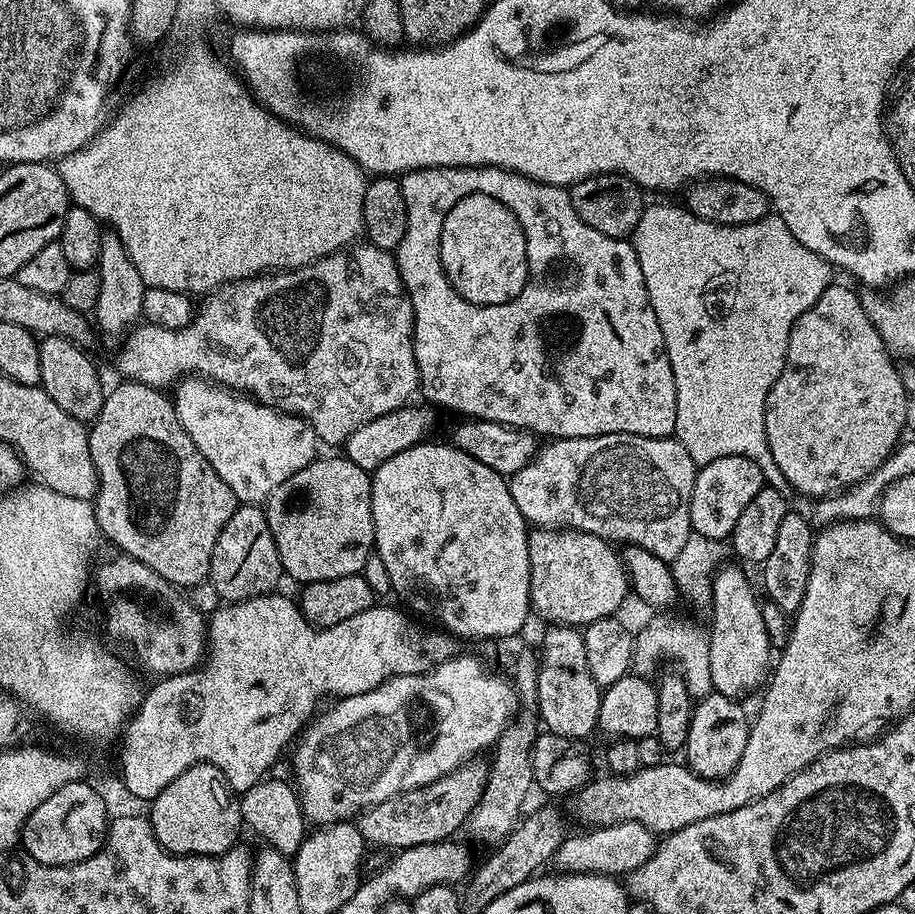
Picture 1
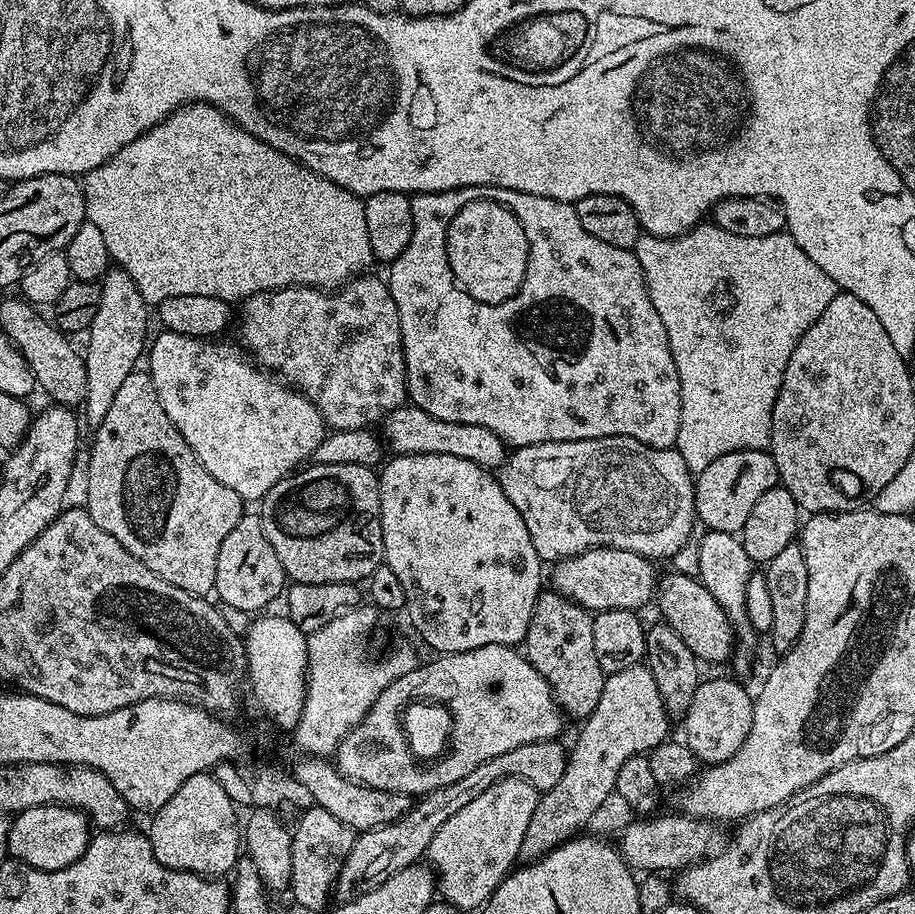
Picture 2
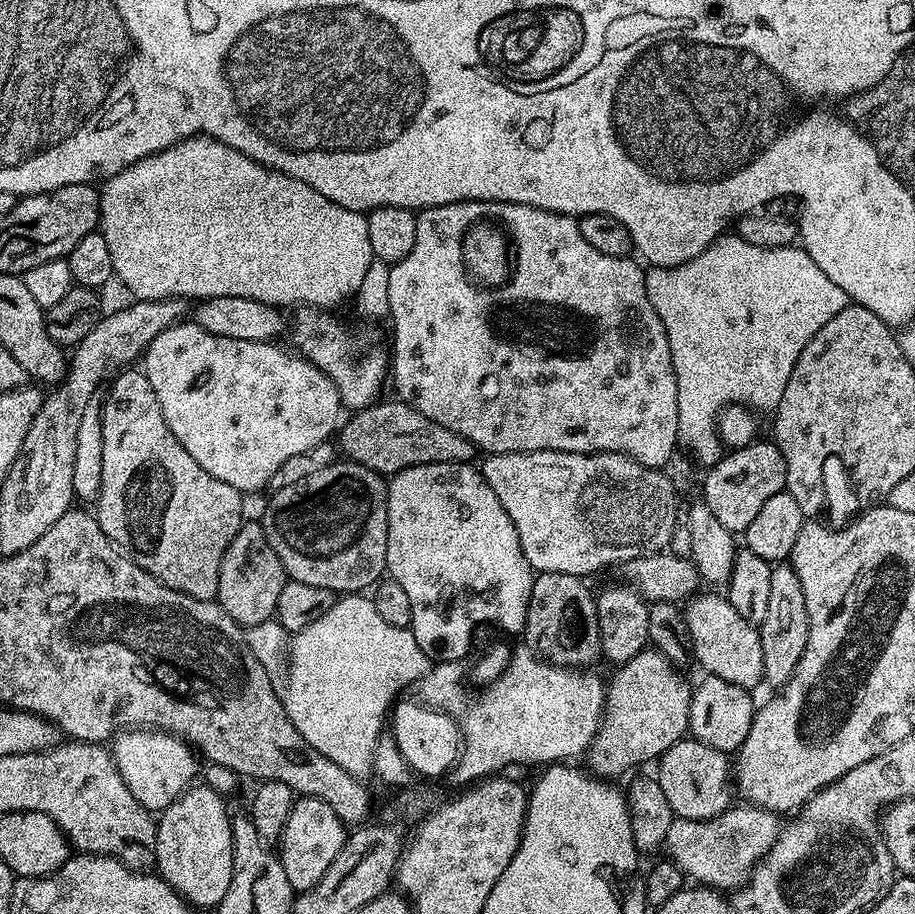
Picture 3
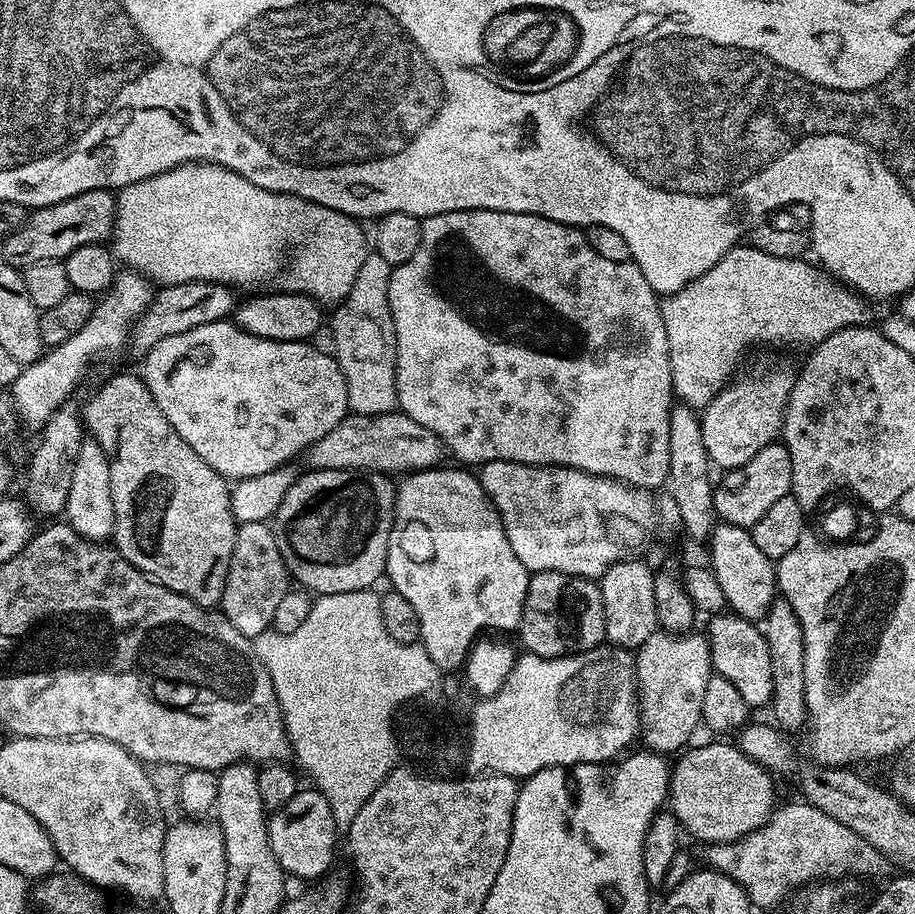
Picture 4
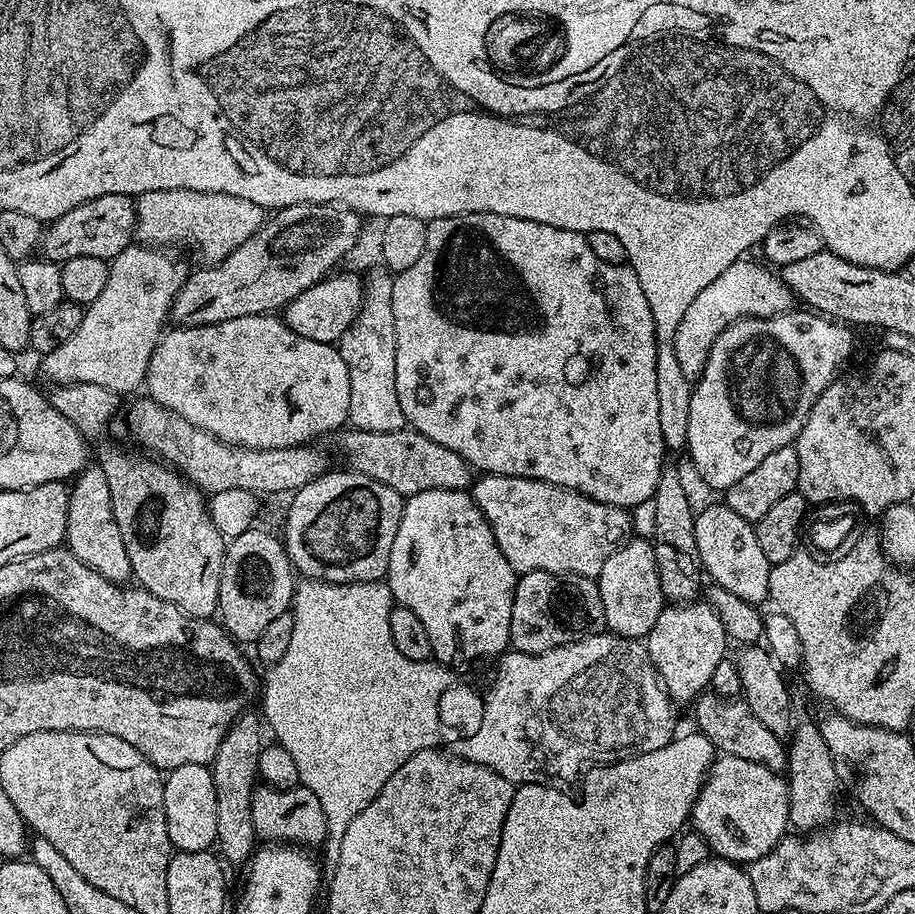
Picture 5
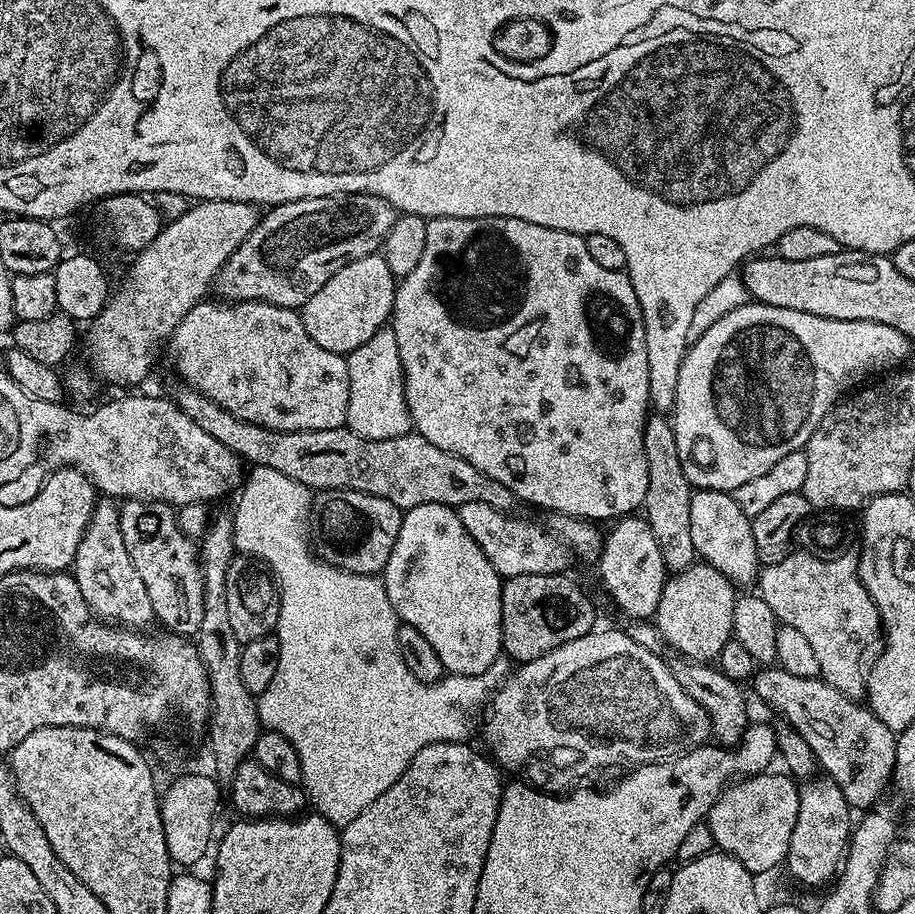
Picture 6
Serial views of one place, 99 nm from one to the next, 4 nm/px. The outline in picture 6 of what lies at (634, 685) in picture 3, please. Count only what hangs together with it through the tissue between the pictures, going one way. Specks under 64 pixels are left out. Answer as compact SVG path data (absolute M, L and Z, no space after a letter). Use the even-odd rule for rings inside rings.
M703 562L691 564L686 570L669 575L662 590L662 602L658 602L658 610L654 617L656 628L662 638L679 655L689 656L692 660L705 662L715 661L716 655L726 646L726 642L733 639L732 611L738 592L731 580L728 580L714 566Z

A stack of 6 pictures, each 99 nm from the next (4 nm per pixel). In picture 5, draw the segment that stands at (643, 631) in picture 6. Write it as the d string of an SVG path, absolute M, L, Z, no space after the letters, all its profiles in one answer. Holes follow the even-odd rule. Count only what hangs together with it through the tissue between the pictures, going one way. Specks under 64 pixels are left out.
M705 690L696 697L695 727L706 738L710 738L713 749L717 753L734 758L746 758L746 762L758 762L770 770L783 773L788 766L788 749L785 741L774 734L774 730L766 730L758 718L750 710L750 706L740 698L719 696L717 692Z

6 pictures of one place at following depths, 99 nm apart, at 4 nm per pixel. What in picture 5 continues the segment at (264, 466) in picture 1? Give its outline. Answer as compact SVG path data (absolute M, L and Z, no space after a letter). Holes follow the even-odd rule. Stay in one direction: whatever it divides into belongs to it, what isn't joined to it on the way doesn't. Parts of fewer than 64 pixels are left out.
M276 314L230 318L230 322L197 328L176 326L165 331L150 358L147 388L151 399L237 448L296 448L312 442L315 436L324 436L335 428L343 429L352 410L350 370L342 362L339 347L294 334Z

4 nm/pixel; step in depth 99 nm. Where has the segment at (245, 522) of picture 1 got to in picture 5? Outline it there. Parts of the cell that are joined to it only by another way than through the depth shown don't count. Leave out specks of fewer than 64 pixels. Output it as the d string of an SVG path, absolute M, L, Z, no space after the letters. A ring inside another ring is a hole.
M253 526L227 541L218 590L218 616L224 631L233 640L244 646L255 645L262 630L266 630L274 618L293 607L297 592L298 580L294 575L292 560L279 535L274 536L270 532L263 532L260 526Z

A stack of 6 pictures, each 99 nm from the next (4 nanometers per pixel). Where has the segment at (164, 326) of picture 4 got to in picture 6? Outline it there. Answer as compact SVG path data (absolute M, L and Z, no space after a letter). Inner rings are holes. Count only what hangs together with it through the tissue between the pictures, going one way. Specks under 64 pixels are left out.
M346 192L335 196L295 200L285 204L269 207L268 212L259 217L256 228L230 254L230 258L222 266L222 270L214 281L214 292L224 302L238 300L257 300L283 308L303 309L305 302L314 298L342 266L350 266L363 256L371 256L381 251L386 234L390 234L390 226L394 226L398 215L390 202L365 192Z

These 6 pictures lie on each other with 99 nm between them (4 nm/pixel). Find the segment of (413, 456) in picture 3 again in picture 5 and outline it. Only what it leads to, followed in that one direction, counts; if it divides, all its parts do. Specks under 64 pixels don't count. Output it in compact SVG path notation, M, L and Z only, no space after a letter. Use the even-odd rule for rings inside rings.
M151 398L143 399L134 401L128 408L128 428L136 435L137 442L144 447L141 449L175 468L188 483L195 484L205 494L218 490L292 494L297 488L306 486L309 480L329 471L330 464L327 458L311 452L308 444L278 450L237 448L236 445L222 442L206 430L186 422L186 418L174 414L174 410L162 406L158 401Z

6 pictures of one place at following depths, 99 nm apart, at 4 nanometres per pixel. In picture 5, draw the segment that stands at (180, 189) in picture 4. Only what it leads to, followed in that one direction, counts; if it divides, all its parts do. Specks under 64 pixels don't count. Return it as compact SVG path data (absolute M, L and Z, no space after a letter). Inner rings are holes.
M185 188L154 190L135 197L134 203L137 241L148 246L188 243L204 262L224 260L252 237L266 219L265 209L254 202L221 192L195 192Z

